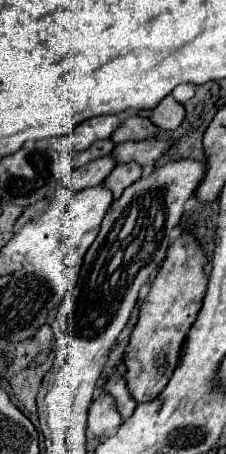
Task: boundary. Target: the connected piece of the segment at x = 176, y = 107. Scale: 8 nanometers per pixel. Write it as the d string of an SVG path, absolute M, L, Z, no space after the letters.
M168 95L154 109L140 111L138 115L140 117L148 117L156 127L160 127L164 131L172 131L172 129L176 129L182 123L184 107L178 101L174 101L172 95Z

